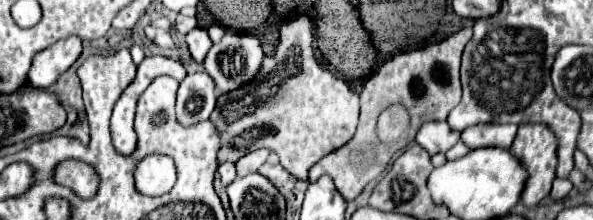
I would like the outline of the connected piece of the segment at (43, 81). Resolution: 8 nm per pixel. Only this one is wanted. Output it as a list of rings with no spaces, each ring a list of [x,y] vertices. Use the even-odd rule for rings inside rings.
[[[70,36],[66,40],[56,42],[54,46],[38,52],[32,60],[32,68],[28,72],[30,86],[46,88],[54,84],[54,80],[66,72],[82,54],[82,40]]]

